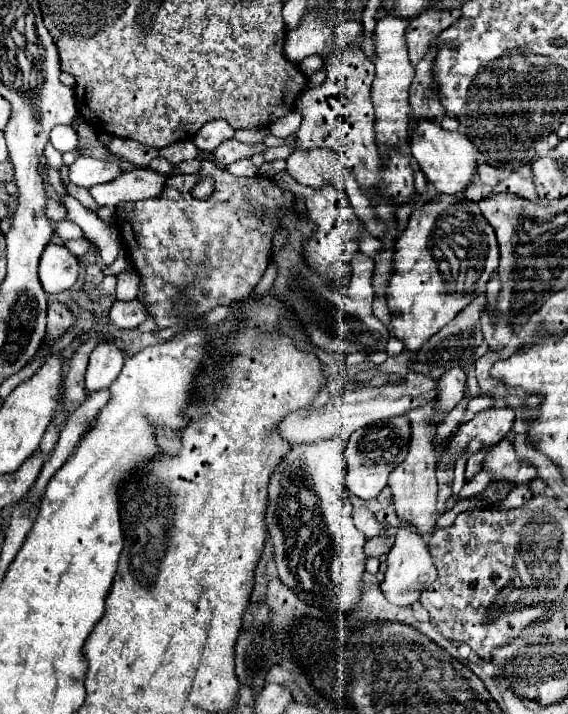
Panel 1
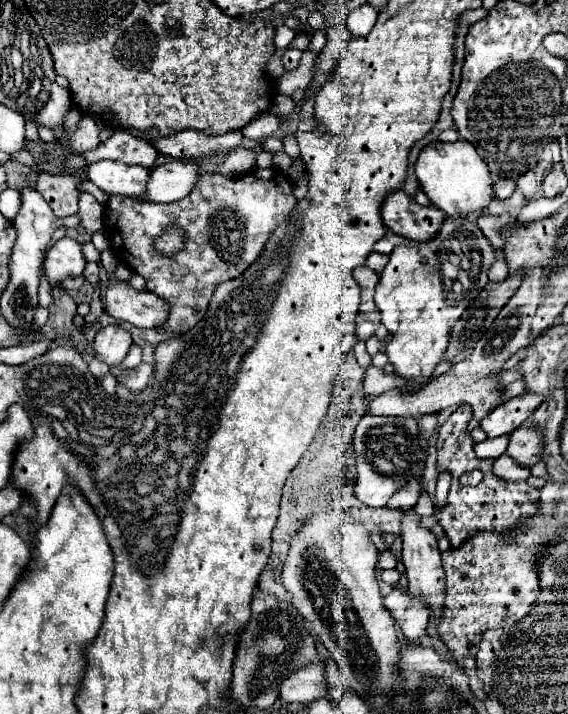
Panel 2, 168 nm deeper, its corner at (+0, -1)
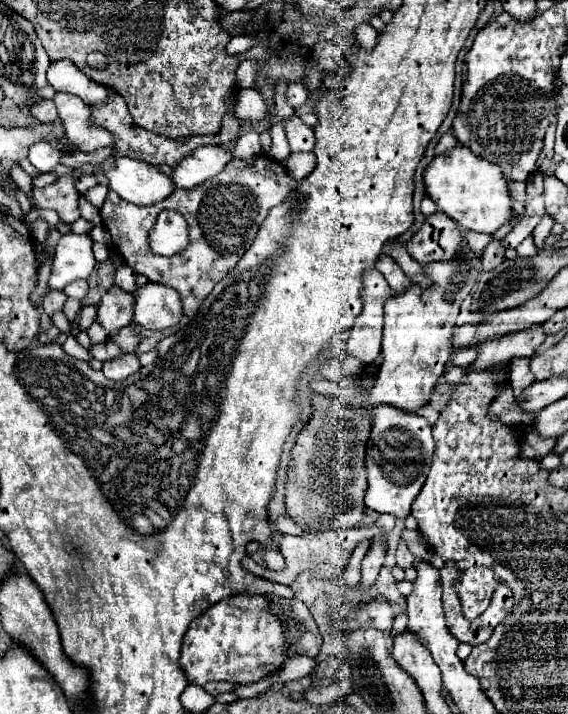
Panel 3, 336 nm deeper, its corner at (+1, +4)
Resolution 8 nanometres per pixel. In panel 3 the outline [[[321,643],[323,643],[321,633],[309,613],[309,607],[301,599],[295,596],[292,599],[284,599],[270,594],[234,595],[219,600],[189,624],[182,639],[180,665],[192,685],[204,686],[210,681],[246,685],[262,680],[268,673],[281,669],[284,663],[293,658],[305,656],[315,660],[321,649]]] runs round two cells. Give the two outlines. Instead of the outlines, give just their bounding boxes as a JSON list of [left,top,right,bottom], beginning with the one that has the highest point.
[[181,595,286,686],[266,595,323,662]]

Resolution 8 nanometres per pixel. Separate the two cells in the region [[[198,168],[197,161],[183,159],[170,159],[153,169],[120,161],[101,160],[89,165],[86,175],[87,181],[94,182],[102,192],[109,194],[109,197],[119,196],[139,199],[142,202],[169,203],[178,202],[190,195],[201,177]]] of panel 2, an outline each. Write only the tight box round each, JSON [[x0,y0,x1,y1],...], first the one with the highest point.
[[139,159,201,203],[87,160,150,199]]

